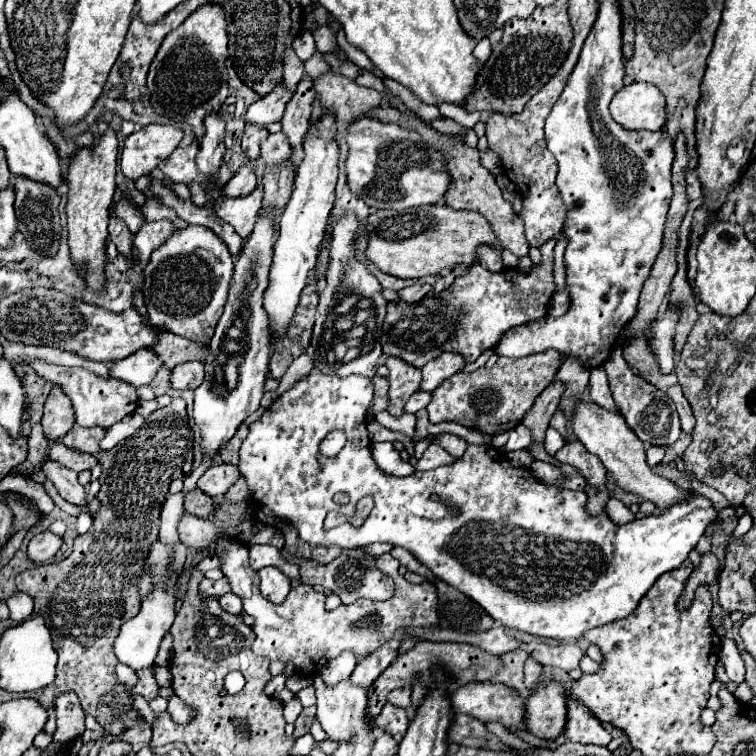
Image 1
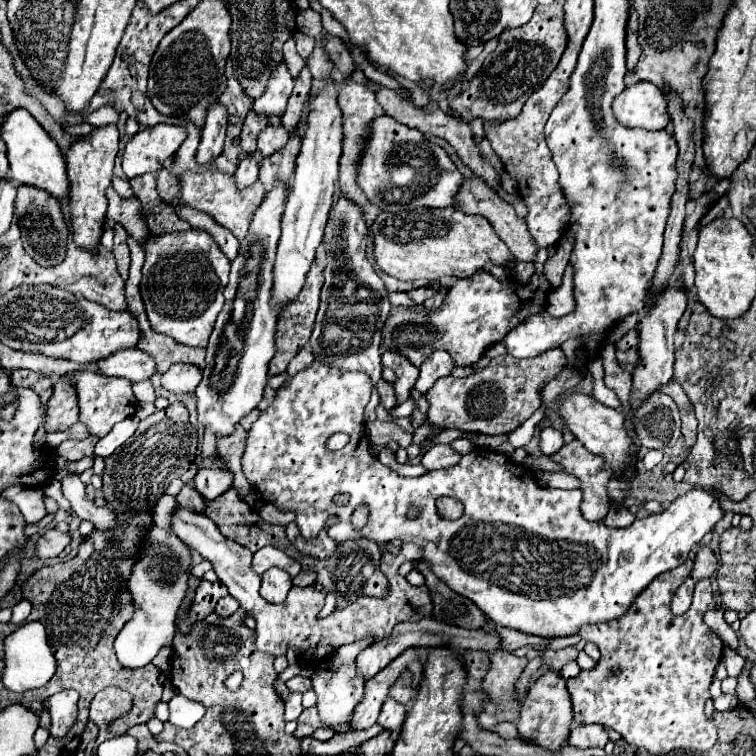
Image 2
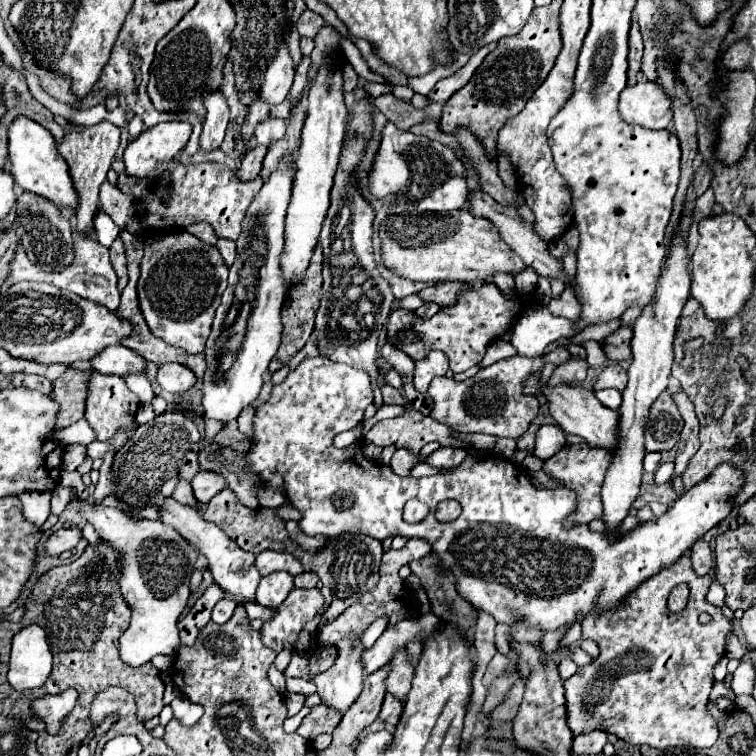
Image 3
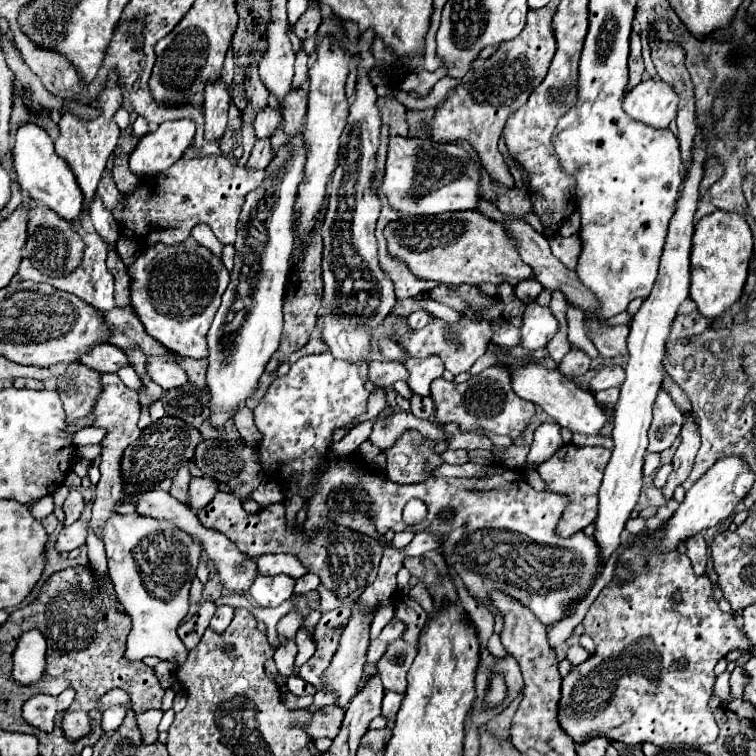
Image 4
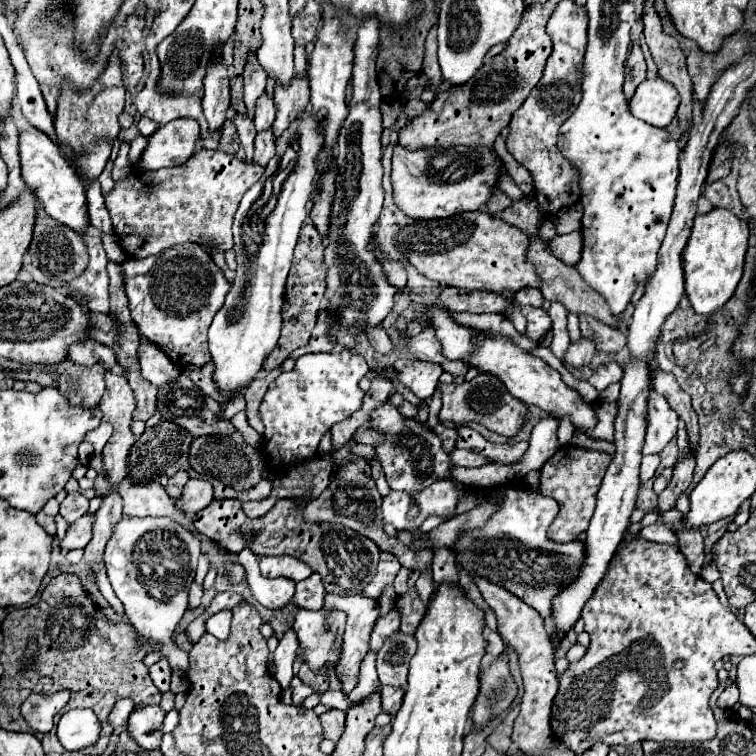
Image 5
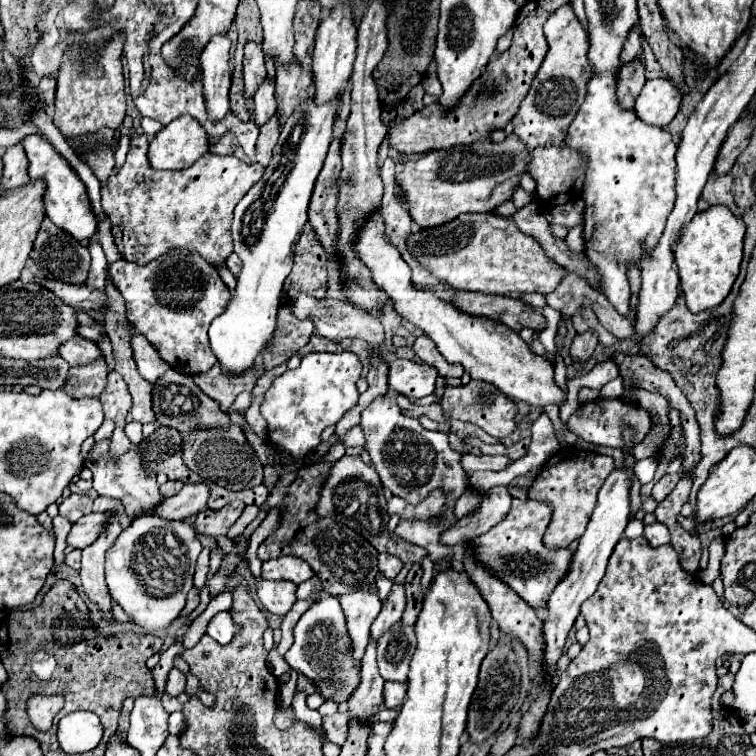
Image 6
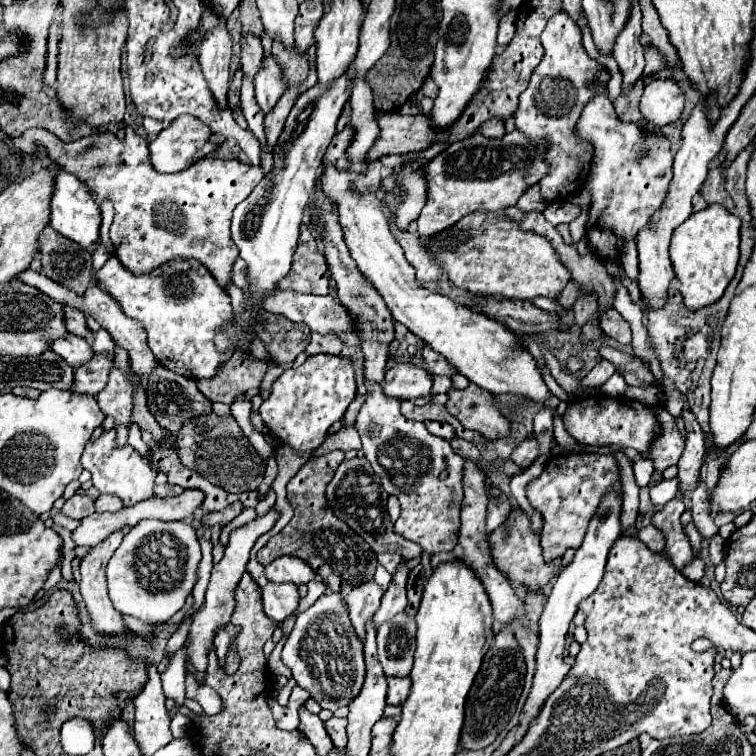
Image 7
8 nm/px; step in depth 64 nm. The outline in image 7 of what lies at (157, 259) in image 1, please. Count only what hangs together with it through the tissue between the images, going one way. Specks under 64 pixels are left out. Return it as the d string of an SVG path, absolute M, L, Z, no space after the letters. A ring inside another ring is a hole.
M110 256L96 272L96 278L126 316L146 326L152 354L170 372L192 380L214 378L218 368L230 360L232 350L218 352L214 346L214 334L232 320L230 296L216 286L216 280L200 262L176 260L152 274L134 276L120 266L116 256Z

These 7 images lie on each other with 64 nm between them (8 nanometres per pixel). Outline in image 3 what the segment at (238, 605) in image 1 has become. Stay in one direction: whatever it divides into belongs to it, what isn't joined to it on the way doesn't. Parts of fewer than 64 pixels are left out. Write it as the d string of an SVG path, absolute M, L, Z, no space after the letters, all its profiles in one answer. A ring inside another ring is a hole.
M220 600L216 606L214 606L214 612L212 612L212 622L216 624L226 624L234 612L238 604L234 600Z

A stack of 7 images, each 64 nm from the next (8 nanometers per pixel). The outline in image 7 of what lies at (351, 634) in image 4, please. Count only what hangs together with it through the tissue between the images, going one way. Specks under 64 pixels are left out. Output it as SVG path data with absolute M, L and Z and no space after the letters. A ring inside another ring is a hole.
M368 580L368 582L352 588L352 592L344 598L348 604L348 610L350 610L350 620L354 624L354 630L362 640L364 640L364 626L366 626L368 618L372 618L374 612L378 610L382 594L384 594L384 590L374 580Z

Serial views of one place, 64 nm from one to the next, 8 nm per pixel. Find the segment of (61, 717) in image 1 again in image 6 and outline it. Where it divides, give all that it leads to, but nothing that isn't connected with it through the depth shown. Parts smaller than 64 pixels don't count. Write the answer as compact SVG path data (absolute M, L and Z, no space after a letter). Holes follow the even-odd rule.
M32 698L28 700L28 714L32 724L40 730L47 731L52 726L52 718L64 706L62 698Z

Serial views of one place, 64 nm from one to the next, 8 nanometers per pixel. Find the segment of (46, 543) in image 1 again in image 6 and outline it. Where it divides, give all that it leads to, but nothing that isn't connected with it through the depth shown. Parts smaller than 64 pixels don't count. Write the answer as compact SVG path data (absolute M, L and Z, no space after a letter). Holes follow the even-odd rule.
M86 514L82 516L70 530L68 534L68 546L70 548L86 548L92 542L96 542L96 538L106 530L110 522L108 514Z

